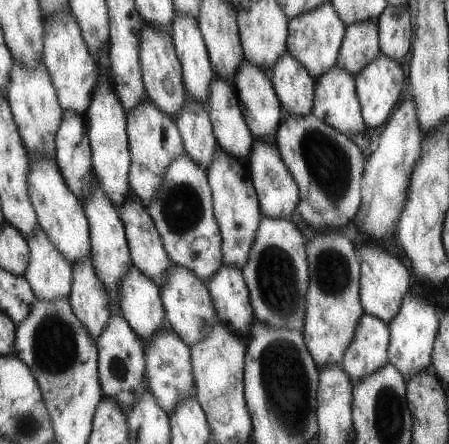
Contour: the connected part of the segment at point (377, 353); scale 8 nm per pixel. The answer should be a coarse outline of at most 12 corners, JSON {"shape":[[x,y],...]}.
{"shape":[[359,316],[340,364],[357,384],[387,364],[388,326]]}

